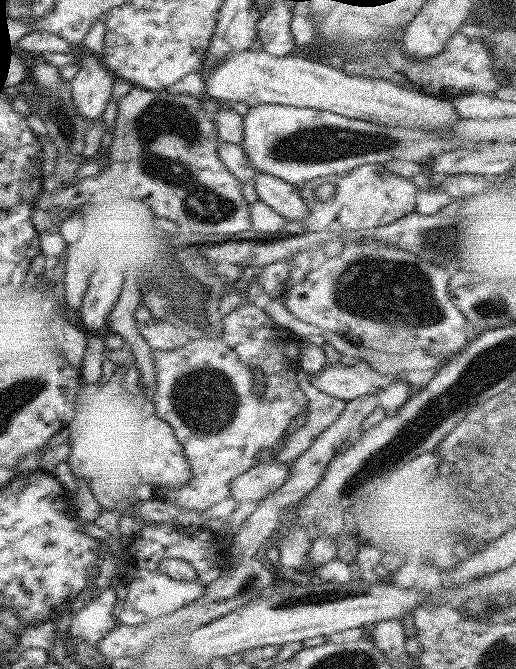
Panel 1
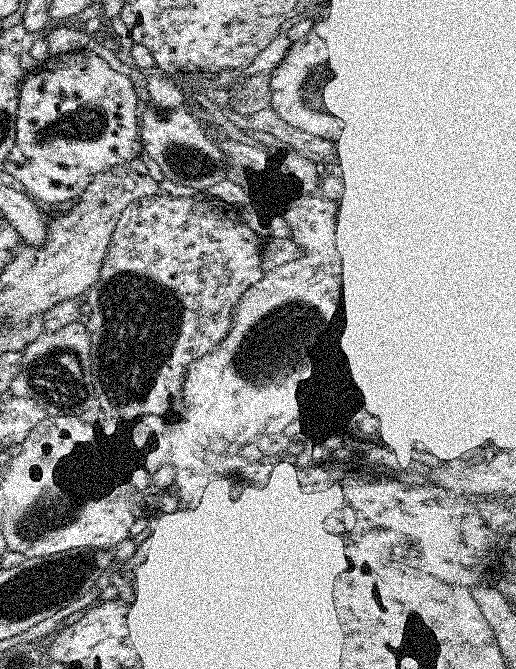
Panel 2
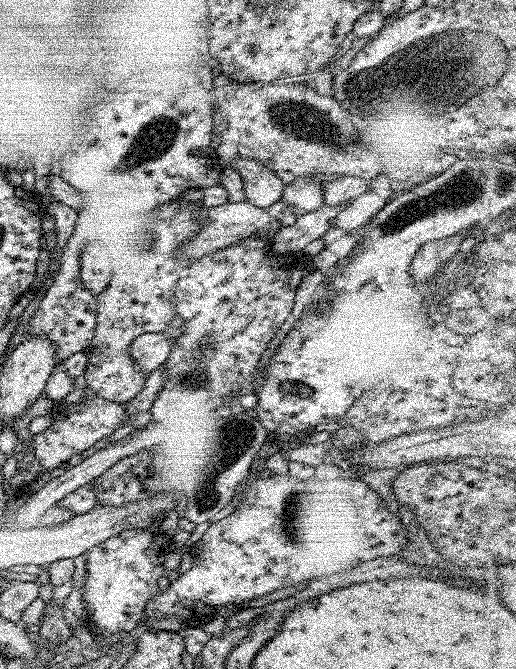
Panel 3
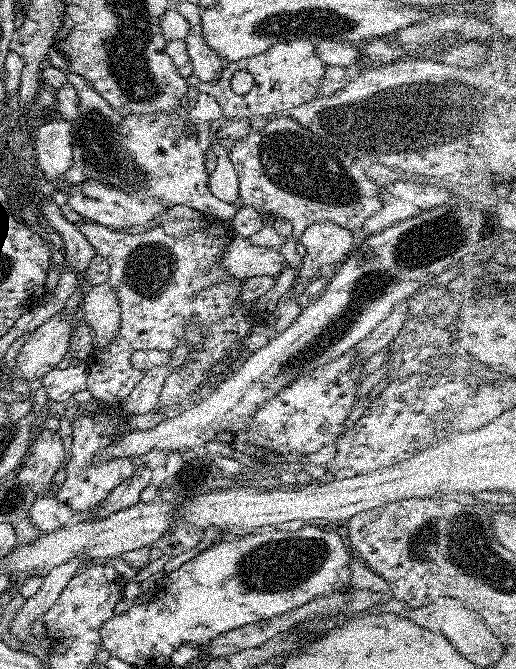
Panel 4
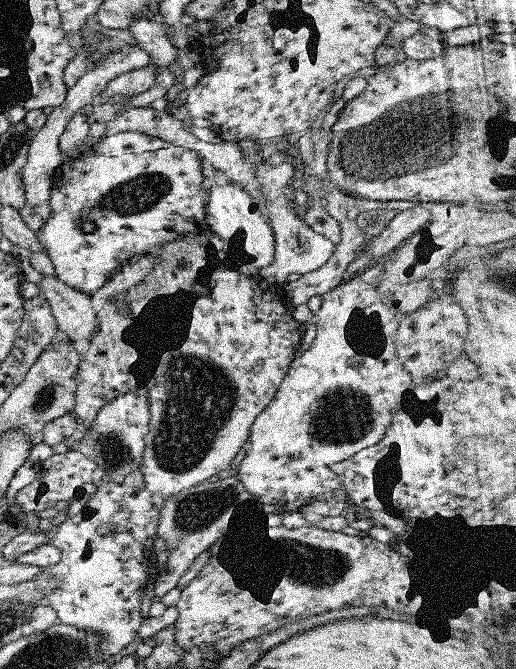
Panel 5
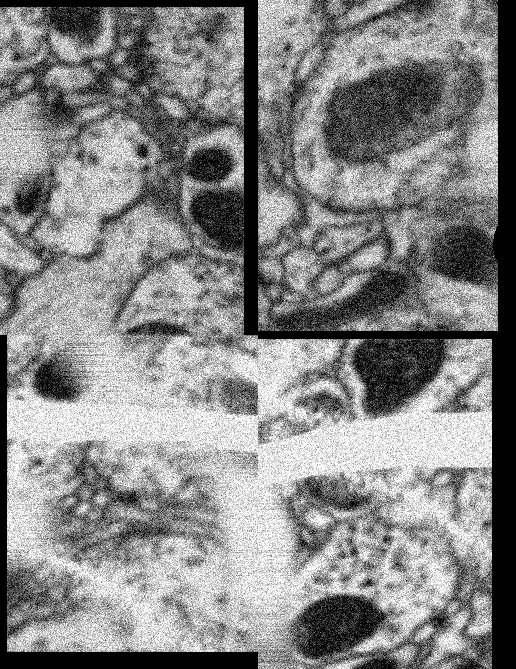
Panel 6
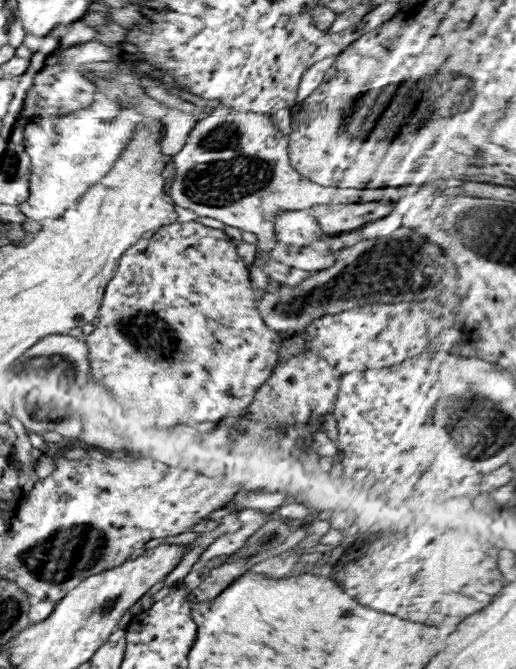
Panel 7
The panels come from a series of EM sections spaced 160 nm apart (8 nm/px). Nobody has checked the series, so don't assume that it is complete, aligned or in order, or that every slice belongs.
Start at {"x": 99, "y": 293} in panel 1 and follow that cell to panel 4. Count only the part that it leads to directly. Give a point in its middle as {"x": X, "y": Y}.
{"x": 53, "y": 147}

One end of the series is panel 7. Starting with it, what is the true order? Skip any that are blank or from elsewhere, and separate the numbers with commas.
7, 6, 2, 5, 3, 4, 1

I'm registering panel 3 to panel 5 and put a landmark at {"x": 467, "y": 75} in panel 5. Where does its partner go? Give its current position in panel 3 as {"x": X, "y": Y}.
{"x": 474, "y": 12}

